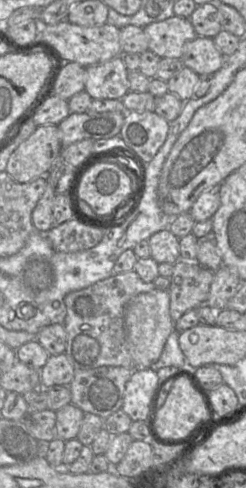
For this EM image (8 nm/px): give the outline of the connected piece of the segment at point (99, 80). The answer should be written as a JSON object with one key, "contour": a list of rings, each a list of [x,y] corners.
{"contour":[[[122,56],[88,66],[85,91],[93,99],[122,99],[130,91],[128,73]]]}

